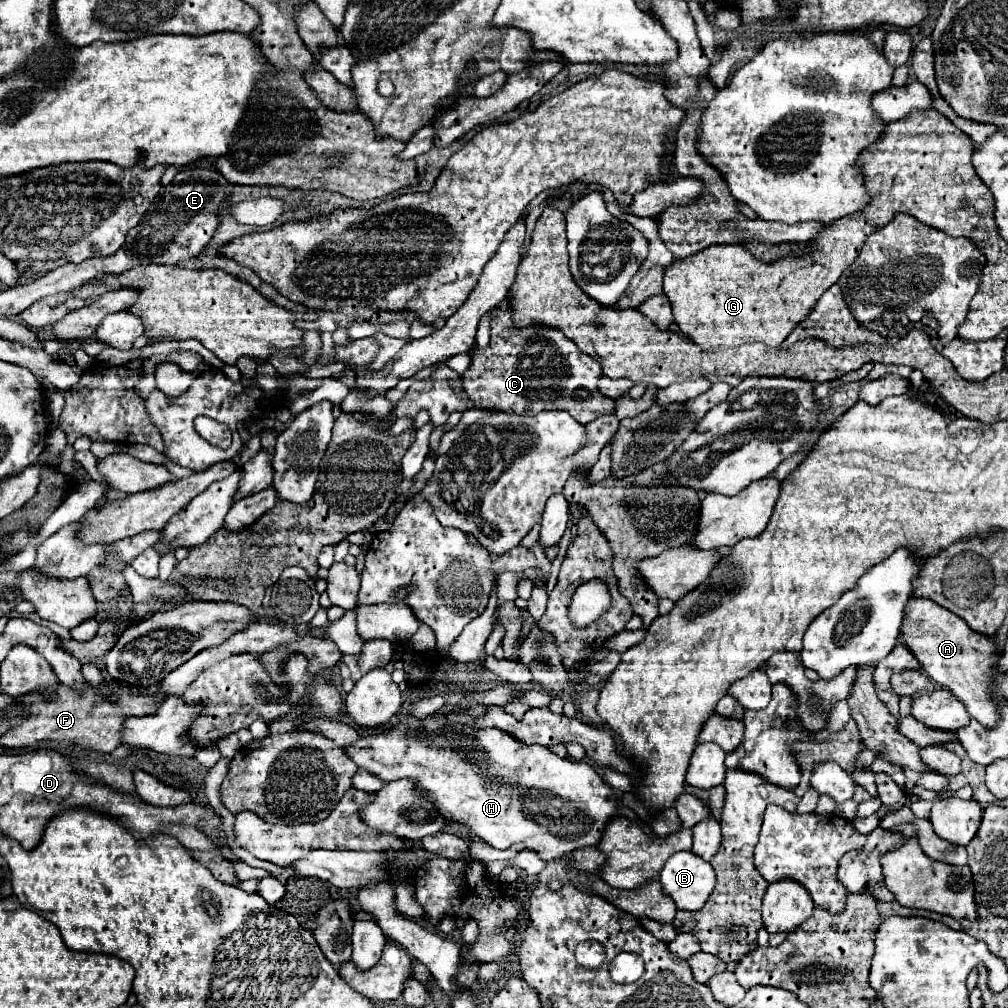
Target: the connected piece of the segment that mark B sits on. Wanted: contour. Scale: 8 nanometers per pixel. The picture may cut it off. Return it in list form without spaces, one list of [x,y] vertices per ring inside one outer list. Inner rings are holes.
[[[677,852],[663,866],[659,882],[677,910],[701,910],[715,888],[715,872],[709,862],[693,852]]]

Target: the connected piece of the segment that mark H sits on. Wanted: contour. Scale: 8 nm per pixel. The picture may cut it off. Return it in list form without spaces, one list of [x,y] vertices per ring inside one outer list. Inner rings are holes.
[[[409,716],[387,734],[361,736],[347,748],[347,756],[359,768],[373,772],[385,782],[399,778],[415,780],[417,788],[423,790],[423,796],[433,802],[447,820],[469,826],[473,834],[489,846],[505,850],[511,844],[521,842],[529,850],[535,850],[541,860],[555,860],[571,850],[597,846],[607,822],[619,816],[617,792],[595,772],[591,764],[559,758],[545,746],[525,746],[501,730],[475,730],[467,724],[453,722],[447,716],[437,720],[417,720]]]

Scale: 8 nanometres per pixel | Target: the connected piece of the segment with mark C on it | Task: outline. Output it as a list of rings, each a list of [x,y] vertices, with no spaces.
[[[491,310],[491,342],[487,348],[473,348],[469,352],[471,366],[463,372],[463,390],[475,408],[497,410],[509,414],[535,416],[543,410],[567,410],[579,424],[593,422],[603,414],[613,414],[615,400],[605,398],[597,390],[601,378],[601,366],[591,356],[579,352],[579,348],[565,338],[557,328],[547,326],[527,326],[515,328],[511,322],[511,310]]]

